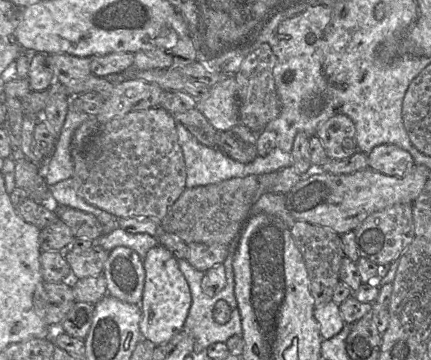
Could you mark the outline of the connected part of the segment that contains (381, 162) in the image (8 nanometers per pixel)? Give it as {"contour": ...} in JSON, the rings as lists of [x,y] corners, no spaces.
{"contour":[[[382,144],[368,155],[368,165],[371,170],[386,176],[402,177],[415,166],[415,162],[410,153],[400,147]]]}

